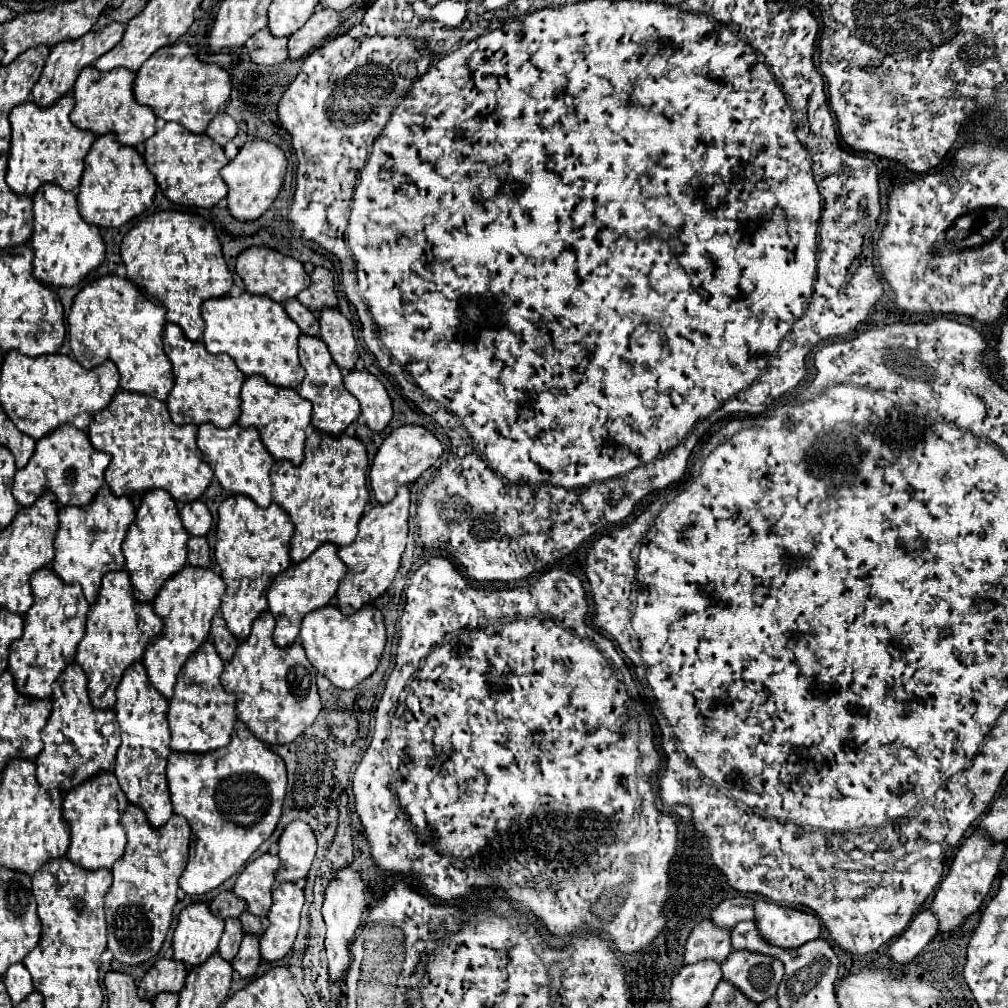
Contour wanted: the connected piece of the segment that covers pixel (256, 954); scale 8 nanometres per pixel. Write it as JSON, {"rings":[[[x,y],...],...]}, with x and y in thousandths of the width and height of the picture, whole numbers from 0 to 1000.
{"rings":[[[242,928],[238,943],[230,951],[230,959],[238,965],[238,969],[250,969],[258,957],[258,951],[258,930]]]}

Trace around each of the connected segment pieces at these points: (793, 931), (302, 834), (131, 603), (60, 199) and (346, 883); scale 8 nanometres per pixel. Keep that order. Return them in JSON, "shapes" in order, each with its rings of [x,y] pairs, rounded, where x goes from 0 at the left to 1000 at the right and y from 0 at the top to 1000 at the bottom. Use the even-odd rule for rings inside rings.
{"shapes":[[[[760,892],[750,894],[750,918],[760,934],[782,941],[812,932],[815,926],[815,918],[810,908],[776,900]]],[[[300,813],[290,814],[278,828],[278,862],[274,864],[276,874],[296,874],[306,868],[313,850],[313,828],[308,818]]],[[[109,566],[101,572],[101,582],[97,594],[89,600],[85,630],[77,640],[75,658],[87,668],[87,689],[95,703],[113,703],[115,689],[113,684],[121,674],[127,660],[141,654],[143,644],[155,628],[161,626],[163,614],[157,614],[151,598],[137,598],[131,592],[131,580],[127,566]]],[[[46,182],[32,193],[34,199],[34,229],[30,245],[34,247],[34,275],[54,285],[69,285],[83,277],[103,259],[103,239],[97,223],[89,223],[77,209],[75,193],[58,184]]],[[[337,862],[333,872],[325,878],[319,898],[319,910],[323,914],[323,947],[325,947],[325,963],[327,963],[327,975],[333,979],[341,977],[343,961],[347,959],[347,938],[351,934],[353,922],[357,920],[359,906],[363,904],[363,892],[361,892],[361,874],[357,866],[343,862]]]]}

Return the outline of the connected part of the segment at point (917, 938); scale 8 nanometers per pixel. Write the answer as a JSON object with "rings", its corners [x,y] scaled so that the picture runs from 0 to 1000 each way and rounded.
{"rings":[[[915,902],[911,910],[905,912],[903,920],[883,938],[881,947],[885,949],[887,955],[897,957],[905,953],[929,926],[931,926],[931,910],[927,908],[925,902]]]}

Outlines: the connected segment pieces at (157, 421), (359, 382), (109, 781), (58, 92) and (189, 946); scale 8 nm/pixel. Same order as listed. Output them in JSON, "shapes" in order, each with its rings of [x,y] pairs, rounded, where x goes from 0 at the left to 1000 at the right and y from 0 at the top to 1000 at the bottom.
{"shapes":[[[[117,386],[117,390],[113,390],[109,402],[105,406],[101,406],[87,422],[87,434],[95,445],[111,451],[111,457],[105,465],[105,479],[113,491],[127,491],[133,487],[143,489],[147,485],[159,483],[159,485],[165,485],[173,495],[192,497],[204,487],[204,483],[208,481],[208,477],[212,473],[208,461],[202,457],[200,447],[194,441],[194,426],[196,424],[190,420],[188,422],[173,422],[169,418],[163,398],[141,392],[141,390],[129,390],[129,388]]],[[[349,366],[341,374],[341,384],[357,398],[357,408],[369,428],[379,428],[389,416],[389,398],[383,384],[363,366]]],[[[97,767],[89,771],[81,779],[75,779],[63,789],[63,811],[69,816],[69,840],[65,850],[83,862],[99,862],[111,860],[117,850],[123,846],[125,826],[119,816],[123,803],[127,801],[127,793],[115,775],[113,767]]],[[[109,23],[105,25],[103,29],[99,31],[91,31],[91,33],[85,33],[85,37],[77,37],[73,41],[65,41],[65,43],[58,43],[50,49],[50,55],[46,59],[46,64],[44,64],[44,70],[38,78],[38,82],[34,84],[32,88],[32,98],[36,104],[40,106],[48,106],[52,104],[56,98],[60,98],[62,94],[67,94],[73,80],[77,78],[77,72],[91,64],[93,61],[97,61],[105,51],[109,51],[113,45],[117,45],[121,41],[121,35],[123,35],[123,25],[121,23]]],[[[188,896],[181,902],[173,922],[173,951],[185,957],[202,955],[216,941],[220,924],[222,914],[208,904],[206,896]]]]}

